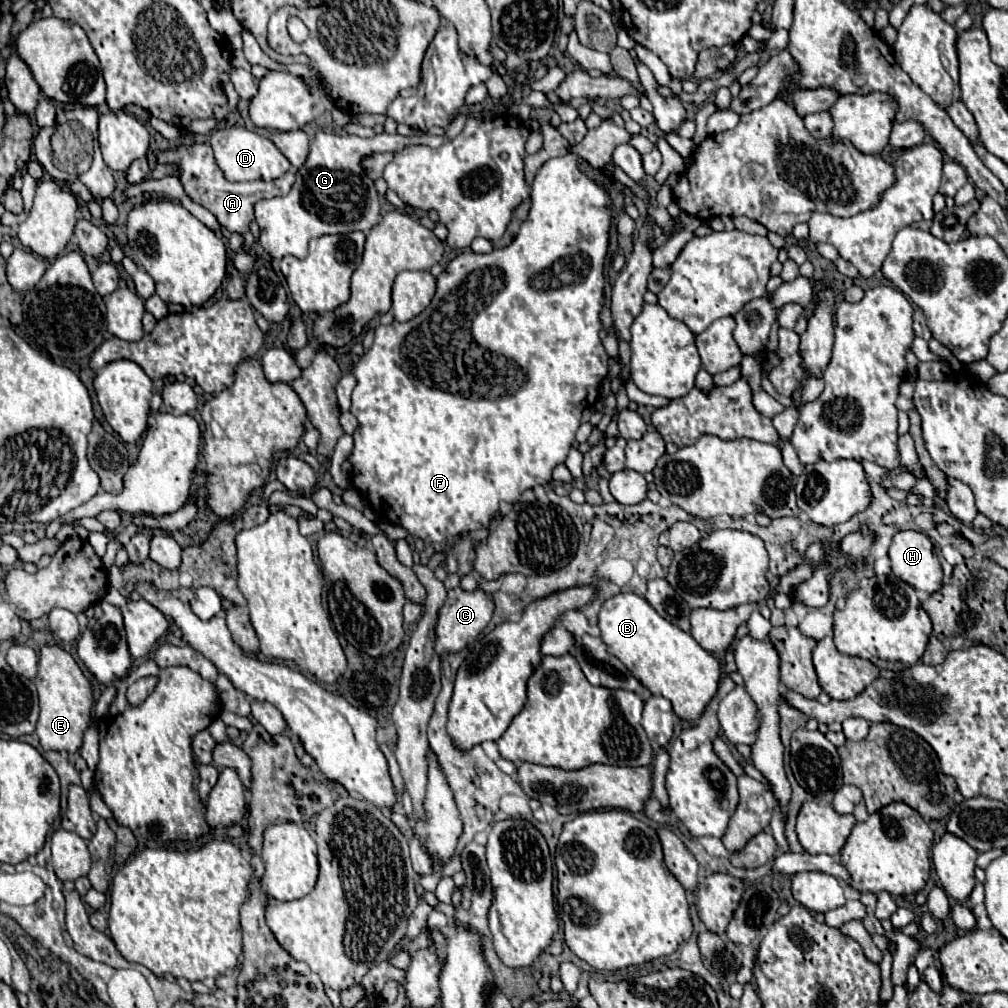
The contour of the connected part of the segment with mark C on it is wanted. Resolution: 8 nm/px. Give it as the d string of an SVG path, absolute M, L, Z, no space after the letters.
M454 587L448 591L448 597L438 613L438 623L436 623L436 651L440 655L462 651L468 641L474 641L480 631L488 625L494 613L494 601L492 597L482 591L482 587L476 587L474 591L464 591L460 587Z

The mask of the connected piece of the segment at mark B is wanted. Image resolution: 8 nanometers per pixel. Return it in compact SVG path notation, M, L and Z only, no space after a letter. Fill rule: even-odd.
M618 593L602 603L598 613L600 637L610 655L616 655L630 673L654 695L666 697L680 719L696 721L718 691L720 665L696 639L660 617L650 603L634 593Z

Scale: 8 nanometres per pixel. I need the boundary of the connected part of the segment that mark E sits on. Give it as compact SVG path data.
M58 645L42 647L38 659L38 675L36 675L36 689L40 699L40 717L36 725L36 733L44 751L68 751L76 753L82 747L84 731L94 723L92 719L92 689L88 679L84 677L82 669L74 661L70 653L60 649Z

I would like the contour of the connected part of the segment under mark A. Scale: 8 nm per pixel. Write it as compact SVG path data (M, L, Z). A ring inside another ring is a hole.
M196 143L192 147L174 147L166 149L158 155L158 163L178 163L180 165L180 183L186 191L186 195L206 207L218 221L232 233L246 233L250 229L250 221L254 219L254 203L261 199L270 199L276 196L285 196L294 181L296 181L296 169L290 169L280 179L269 182L254 180L251 182L230 182L222 175L220 167L216 165L214 153L210 145Z

